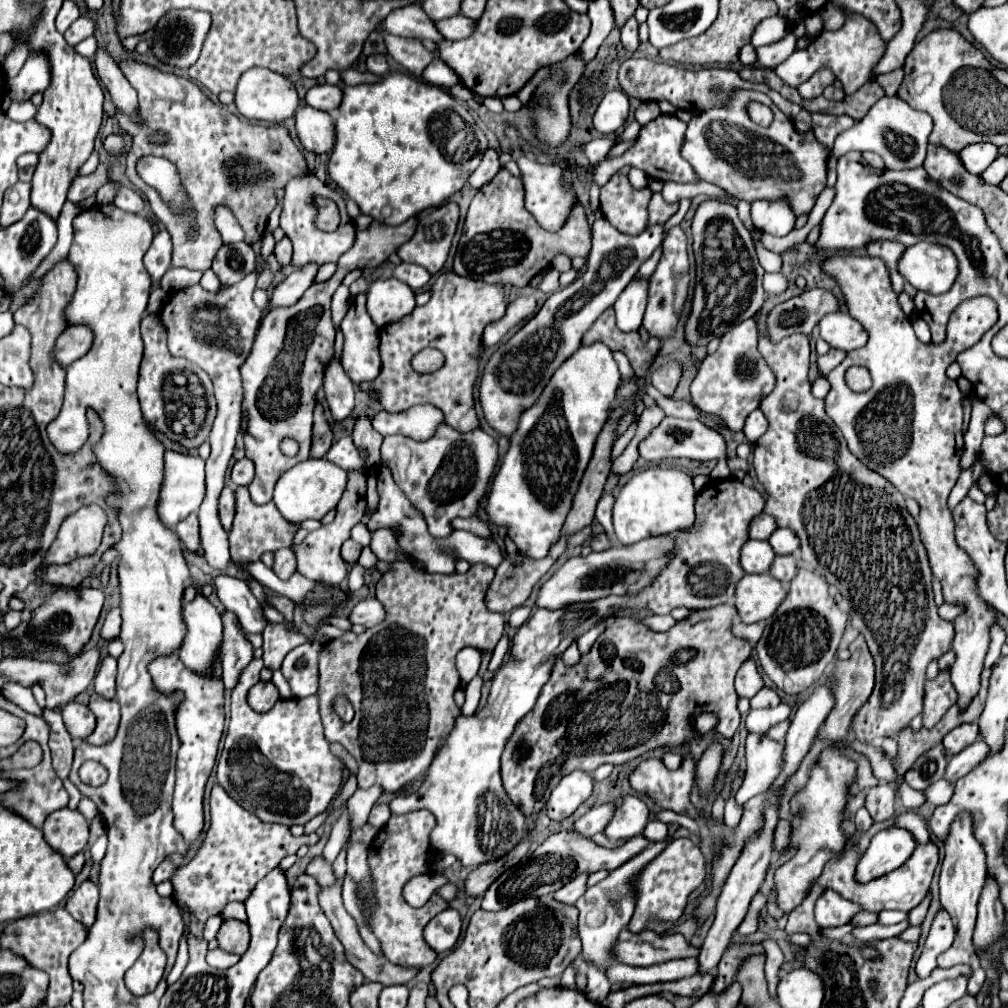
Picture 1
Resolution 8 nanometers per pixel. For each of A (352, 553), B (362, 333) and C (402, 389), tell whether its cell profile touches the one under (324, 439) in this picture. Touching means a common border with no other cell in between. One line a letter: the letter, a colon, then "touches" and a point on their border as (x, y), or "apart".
A: apart
B: apart
C: apart

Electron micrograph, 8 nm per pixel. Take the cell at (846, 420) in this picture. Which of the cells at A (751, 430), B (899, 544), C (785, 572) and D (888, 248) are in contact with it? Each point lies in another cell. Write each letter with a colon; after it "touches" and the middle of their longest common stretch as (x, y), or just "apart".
A: apart
B: touches (857, 456)
C: apart
D: touches (887, 271)

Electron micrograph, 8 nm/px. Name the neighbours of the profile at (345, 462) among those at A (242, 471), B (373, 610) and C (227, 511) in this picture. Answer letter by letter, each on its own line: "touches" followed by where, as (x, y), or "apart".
A: apart
B: apart
C: apart

